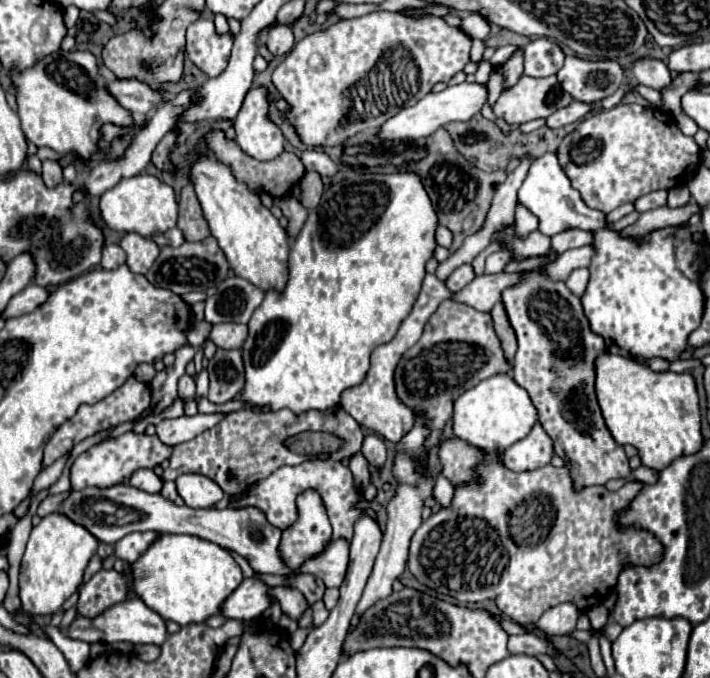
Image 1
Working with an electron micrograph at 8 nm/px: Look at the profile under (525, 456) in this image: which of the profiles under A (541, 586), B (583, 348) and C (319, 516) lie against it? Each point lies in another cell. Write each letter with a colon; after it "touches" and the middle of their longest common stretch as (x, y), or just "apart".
A: touches (519, 471)
B: touches (548, 436)
C: apart

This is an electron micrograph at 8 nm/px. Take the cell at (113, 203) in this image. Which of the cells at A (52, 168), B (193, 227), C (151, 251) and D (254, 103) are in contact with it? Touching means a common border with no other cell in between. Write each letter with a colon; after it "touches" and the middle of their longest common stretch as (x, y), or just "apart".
A: apart
B: touches (178, 214)
C: touches (139, 234)
D: apart

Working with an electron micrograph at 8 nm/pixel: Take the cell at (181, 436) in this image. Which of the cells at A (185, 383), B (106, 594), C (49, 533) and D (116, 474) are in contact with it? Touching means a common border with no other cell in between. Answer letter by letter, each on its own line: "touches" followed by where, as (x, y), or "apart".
A: touches (191, 415)
B: apart
C: apart
D: touches (162, 441)

